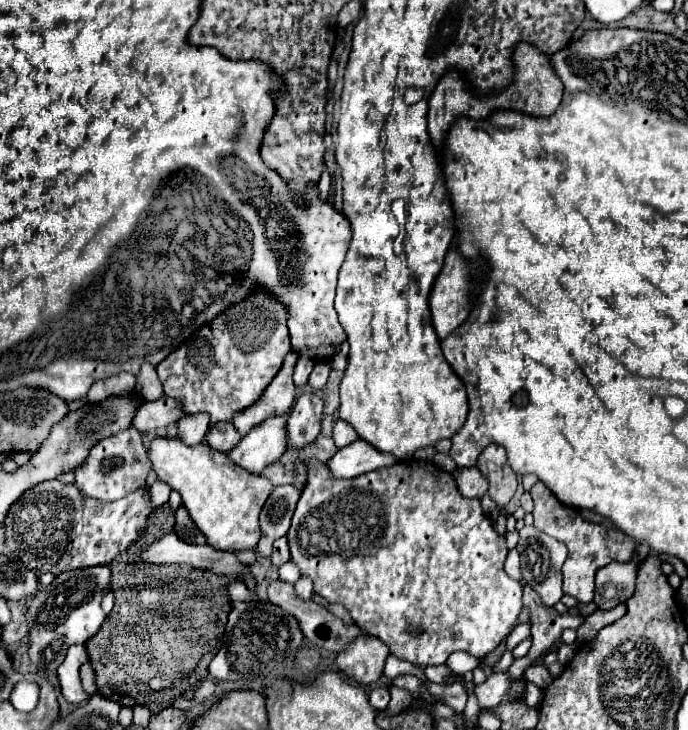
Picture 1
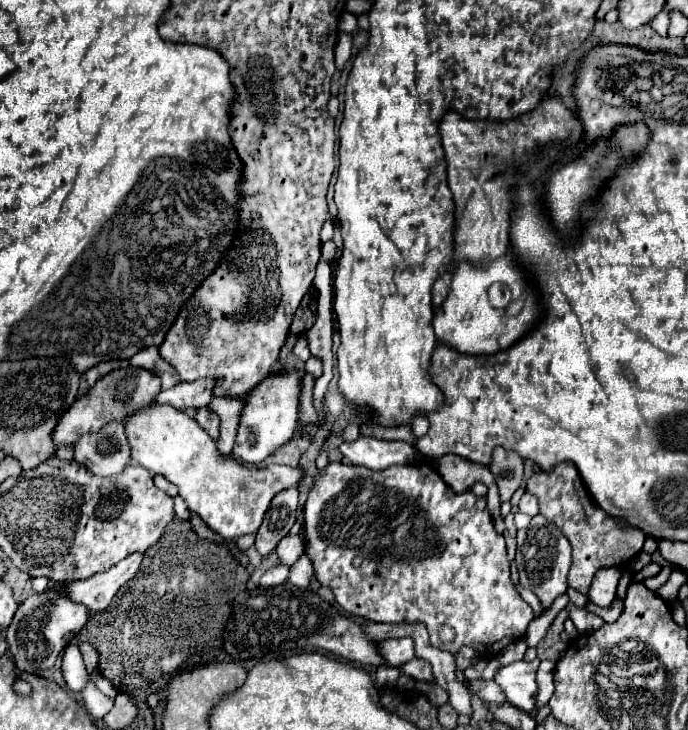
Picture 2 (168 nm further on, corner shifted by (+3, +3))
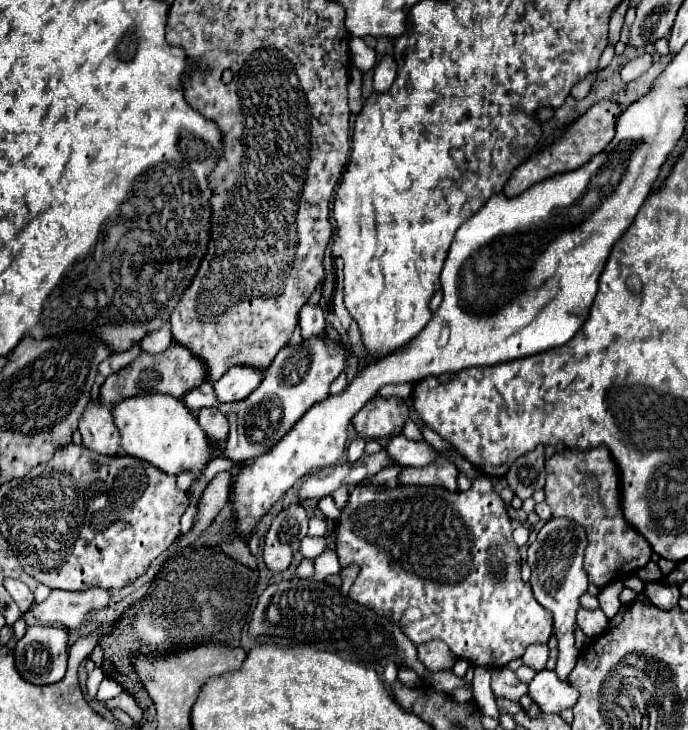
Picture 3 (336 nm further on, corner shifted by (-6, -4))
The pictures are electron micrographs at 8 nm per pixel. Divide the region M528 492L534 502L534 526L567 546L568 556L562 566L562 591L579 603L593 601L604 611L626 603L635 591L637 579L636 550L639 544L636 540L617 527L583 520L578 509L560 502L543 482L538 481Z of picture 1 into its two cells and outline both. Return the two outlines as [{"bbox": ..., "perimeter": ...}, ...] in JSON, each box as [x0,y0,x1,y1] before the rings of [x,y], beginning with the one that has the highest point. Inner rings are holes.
[{"bbox":[528,481,639,603],"perimeter":[[[538,481],[528,492],[534,502],[534,526],[567,546],[568,556],[562,566],[562,591],[566,595],[573,596],[579,603],[589,603],[594,598],[595,580],[600,568],[612,562],[636,560],[639,544],[617,527],[583,520],[578,509],[560,502],[543,482]]]},{"bbox":[593,560,639,611],"perimeter":[[[637,560],[627,563],[612,562],[600,568],[595,580],[593,602],[599,610],[609,611],[622,602],[626,603],[635,591],[639,562]]]}]

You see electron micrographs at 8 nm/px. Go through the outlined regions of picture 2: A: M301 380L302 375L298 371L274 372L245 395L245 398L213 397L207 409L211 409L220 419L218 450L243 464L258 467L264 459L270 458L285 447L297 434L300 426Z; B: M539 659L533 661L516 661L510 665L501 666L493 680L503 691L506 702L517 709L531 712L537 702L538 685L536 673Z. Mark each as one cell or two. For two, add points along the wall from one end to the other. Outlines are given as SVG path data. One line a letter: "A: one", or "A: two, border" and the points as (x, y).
A: two, border (245, 398), (238, 417), (238, 428), (233, 447), (230, 451), (231, 454)
B: one

